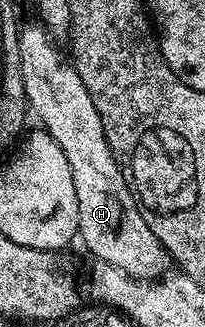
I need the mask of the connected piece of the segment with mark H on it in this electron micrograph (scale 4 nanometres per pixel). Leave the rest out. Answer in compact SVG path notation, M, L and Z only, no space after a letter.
M26 22L22 26L19 53L28 110L37 114L41 122L38 124L61 146L67 165L71 165L75 198L79 201L77 233L80 242L85 242L94 260L111 265L133 279L162 278L171 267L169 254L155 233L151 233L147 221L143 221L143 213L129 188L126 172L113 155L99 109L95 109L87 85L83 85L66 52L64 55L56 46L60 47L40 22Z

